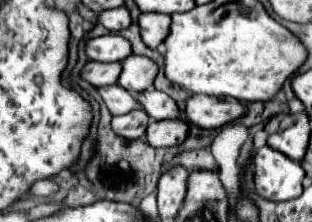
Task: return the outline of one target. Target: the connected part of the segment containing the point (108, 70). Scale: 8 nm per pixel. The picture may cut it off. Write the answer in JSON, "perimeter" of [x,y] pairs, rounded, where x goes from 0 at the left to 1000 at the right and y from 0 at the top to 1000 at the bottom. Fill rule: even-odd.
{"perimeter":[[[285,275],[266,311],[260,311],[260,347],[272,365],[285,365],[304,392],[337,392],[337,383],[362,383],[375,365],[388,329],[388,293],[381,284],[311,284],[311,275]]]}

